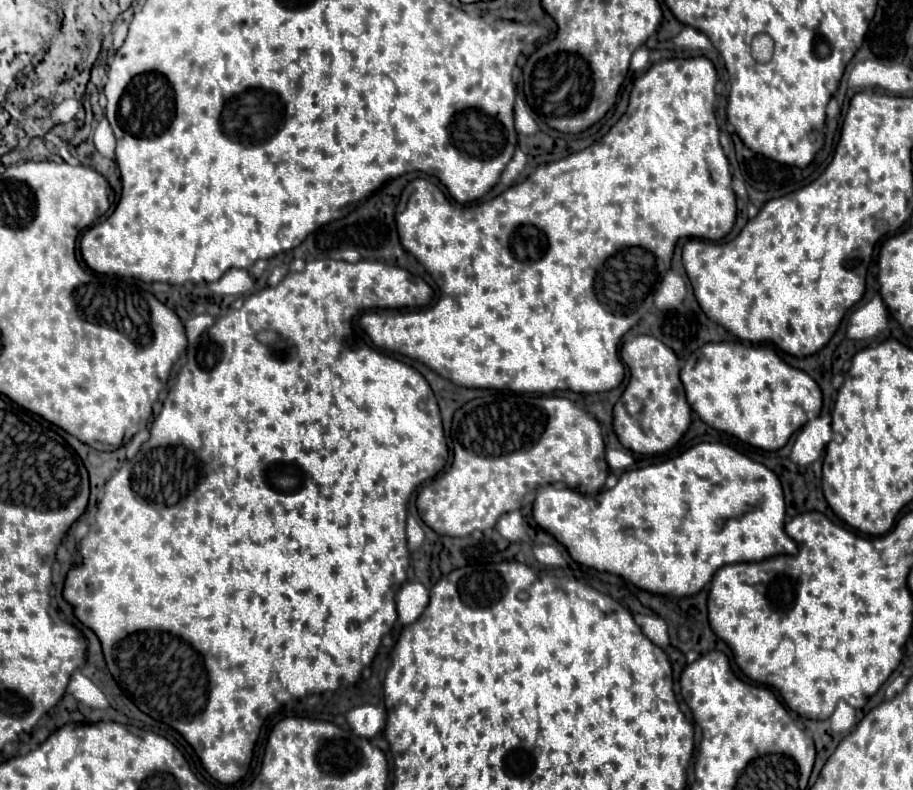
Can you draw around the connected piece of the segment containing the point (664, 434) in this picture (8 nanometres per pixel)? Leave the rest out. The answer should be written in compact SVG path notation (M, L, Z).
M640 335L632 341L626 341L620 355L630 369L630 383L620 401L614 405L614 431L620 443L634 453L664 453L672 449L690 427L692 411L686 403L680 381L678 357L670 347L650 335Z

